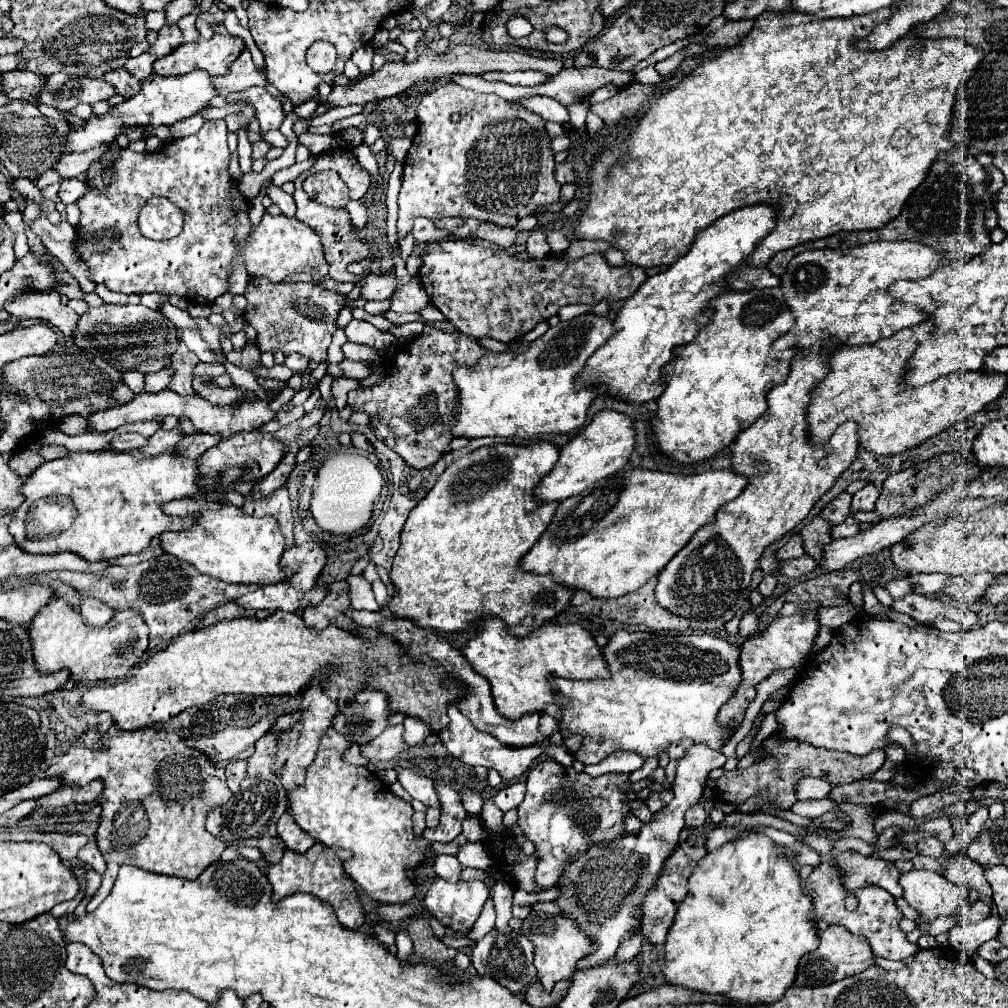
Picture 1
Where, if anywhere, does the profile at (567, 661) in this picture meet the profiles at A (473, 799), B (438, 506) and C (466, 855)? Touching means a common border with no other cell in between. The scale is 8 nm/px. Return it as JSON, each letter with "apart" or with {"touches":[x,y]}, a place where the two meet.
{"A":"apart","B":{"touches":[509,629]},"C":"apart"}

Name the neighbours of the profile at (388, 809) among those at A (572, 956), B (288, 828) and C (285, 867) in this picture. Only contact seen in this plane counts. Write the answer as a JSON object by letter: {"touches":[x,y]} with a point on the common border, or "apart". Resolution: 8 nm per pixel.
{"A":"apart","B":{"touches":[301,827]},"C":{"touches":[341,862]}}

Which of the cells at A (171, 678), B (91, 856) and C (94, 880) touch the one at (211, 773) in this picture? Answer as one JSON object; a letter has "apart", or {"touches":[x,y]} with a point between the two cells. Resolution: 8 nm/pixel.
{"A":{"touches":[132,729]},"B":{"touches":[101,854]},"C":{"touches":[100,885]}}

